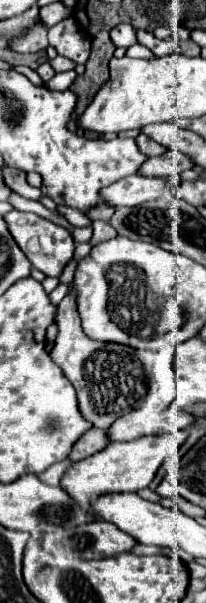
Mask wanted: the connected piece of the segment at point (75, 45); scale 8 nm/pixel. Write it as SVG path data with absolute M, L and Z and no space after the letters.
M65 18L49 28L49 42L61 56L75 64L85 64L89 58L89 38L75 18Z

